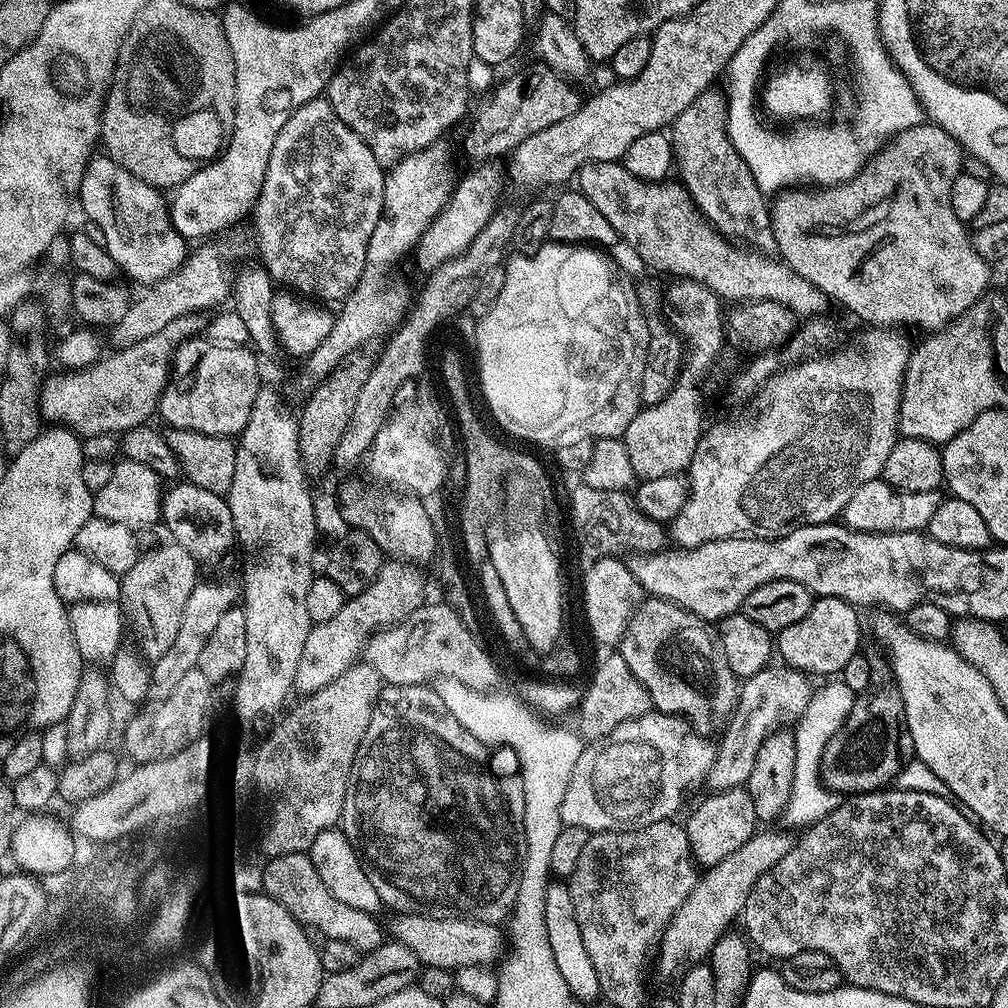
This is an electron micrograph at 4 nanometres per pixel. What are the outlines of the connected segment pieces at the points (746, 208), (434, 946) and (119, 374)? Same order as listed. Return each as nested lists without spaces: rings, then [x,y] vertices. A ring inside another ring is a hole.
[[[709,90],[703,92],[670,126],[670,135],[672,138],[672,150],[675,159],[678,161],[678,172],[684,175],[682,184],[692,195],[692,200],[696,207],[700,209],[704,219],[720,233],[721,236],[732,242],[739,242],[752,250],[775,249],[776,239],[772,233],[772,214],[770,204],[767,204],[766,193],[764,193],[758,184],[754,182],[754,176],[742,162],[742,158],[728,137],[728,110],[724,95],[718,90]]]
[[[427,915],[404,916],[396,924],[395,939],[412,948],[421,965],[449,970],[462,966],[492,966],[505,955],[506,932],[505,929],[503,932],[500,924],[463,920],[457,916]],[[500,955],[502,956],[499,958]]]
[[[193,314],[176,318],[158,334],[145,338],[142,342],[134,342],[134,346],[126,346],[113,351],[113,356],[105,355],[89,365],[85,370],[74,370],[68,376],[49,375],[40,391],[40,414],[45,421],[69,426],[73,432],[81,437],[94,434],[123,434],[140,424],[147,424],[157,415],[160,406],[160,395],[168,384],[170,367],[173,365],[176,349],[185,340],[195,337],[201,331],[202,320],[199,315]]]

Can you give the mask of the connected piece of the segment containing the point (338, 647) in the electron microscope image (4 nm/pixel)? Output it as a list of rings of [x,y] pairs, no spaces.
[[[389,559],[380,568],[378,578],[362,590],[362,594],[345,599],[342,610],[330,618],[325,624],[313,624],[310,634],[306,634],[306,646],[302,650],[302,658],[298,661],[295,691],[300,694],[311,694],[330,686],[334,678],[346,674],[350,666],[361,659],[368,641],[381,628],[390,628],[405,620],[413,608],[419,608],[420,576],[413,565],[408,562]]]

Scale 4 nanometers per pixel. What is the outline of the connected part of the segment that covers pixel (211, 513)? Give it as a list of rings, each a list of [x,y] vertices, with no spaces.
[[[176,482],[169,488],[172,489],[163,493],[160,502],[160,519],[163,527],[168,527],[168,532],[172,535],[169,537],[188,551],[197,565],[218,563],[227,554],[228,547],[237,543],[227,499],[218,494],[210,494],[210,490],[202,490],[202,486],[187,482]]]

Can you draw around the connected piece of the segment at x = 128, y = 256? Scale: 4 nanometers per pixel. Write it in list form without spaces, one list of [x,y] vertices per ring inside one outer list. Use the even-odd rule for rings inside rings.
[[[106,154],[93,155],[88,161],[80,183],[78,204],[84,207],[89,216],[87,219],[106,234],[104,247],[117,269],[125,272],[129,281],[137,280],[140,286],[156,284],[174,274],[190,251],[184,237],[172,226],[170,204],[165,193],[134,178],[130,170],[118,166],[118,162]]]

